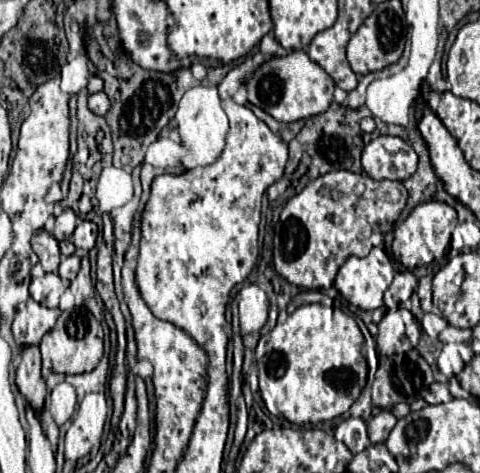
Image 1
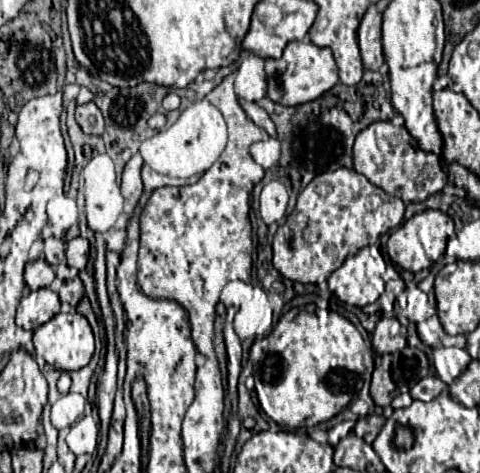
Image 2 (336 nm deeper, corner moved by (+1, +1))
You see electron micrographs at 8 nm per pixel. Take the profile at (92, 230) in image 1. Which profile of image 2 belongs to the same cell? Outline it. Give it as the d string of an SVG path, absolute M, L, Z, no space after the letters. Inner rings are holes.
M81 235L67 243L67 263L75 269L85 269L89 257L89 241Z

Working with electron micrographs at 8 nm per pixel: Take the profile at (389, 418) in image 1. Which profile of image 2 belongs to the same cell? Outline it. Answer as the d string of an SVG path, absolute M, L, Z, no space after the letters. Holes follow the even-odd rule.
M379 415L361 417L355 425L355 435L365 439L365 443L373 443L375 437L379 435L379 431L383 429L383 425L385 425L385 417L379 417Z

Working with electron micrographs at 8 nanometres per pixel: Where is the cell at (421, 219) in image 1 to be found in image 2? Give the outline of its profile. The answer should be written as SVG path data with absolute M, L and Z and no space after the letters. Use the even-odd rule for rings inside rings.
M425 209L423 213L413 215L409 221L405 221L401 227L397 227L389 241L387 241L387 253L395 265L407 271L421 271L431 267L443 253L451 235L455 235L455 225L452 218L443 211L437 209Z

